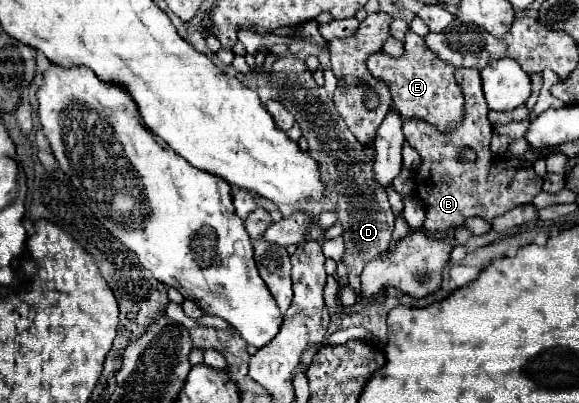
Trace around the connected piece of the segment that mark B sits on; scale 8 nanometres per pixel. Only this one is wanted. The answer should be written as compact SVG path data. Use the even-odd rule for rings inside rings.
M459 68L455 71L455 78L464 94L464 120L458 128L448 130L448 132L440 132L430 126L428 122L420 120L420 118L408 118L406 120L406 140L410 142L410 146L420 154L420 166L414 172L414 194L418 194L418 198L424 202L424 212L426 212L426 220L424 220L424 230L428 232L446 232L448 228L458 228L464 224L466 218L470 216L480 216L484 220L494 220L502 214L506 214L508 210L512 210L518 204L530 204L534 200L534 196L538 192L542 192L542 178L534 172L532 166L522 166L522 168L504 168L502 160L504 158L496 158L490 152L490 140L494 134L494 128L488 120L488 106L484 100L484 92L482 92L482 80L480 80L480 70L478 68ZM462 146L472 146L476 148L478 160L472 164L460 164L458 160L458 150Z

